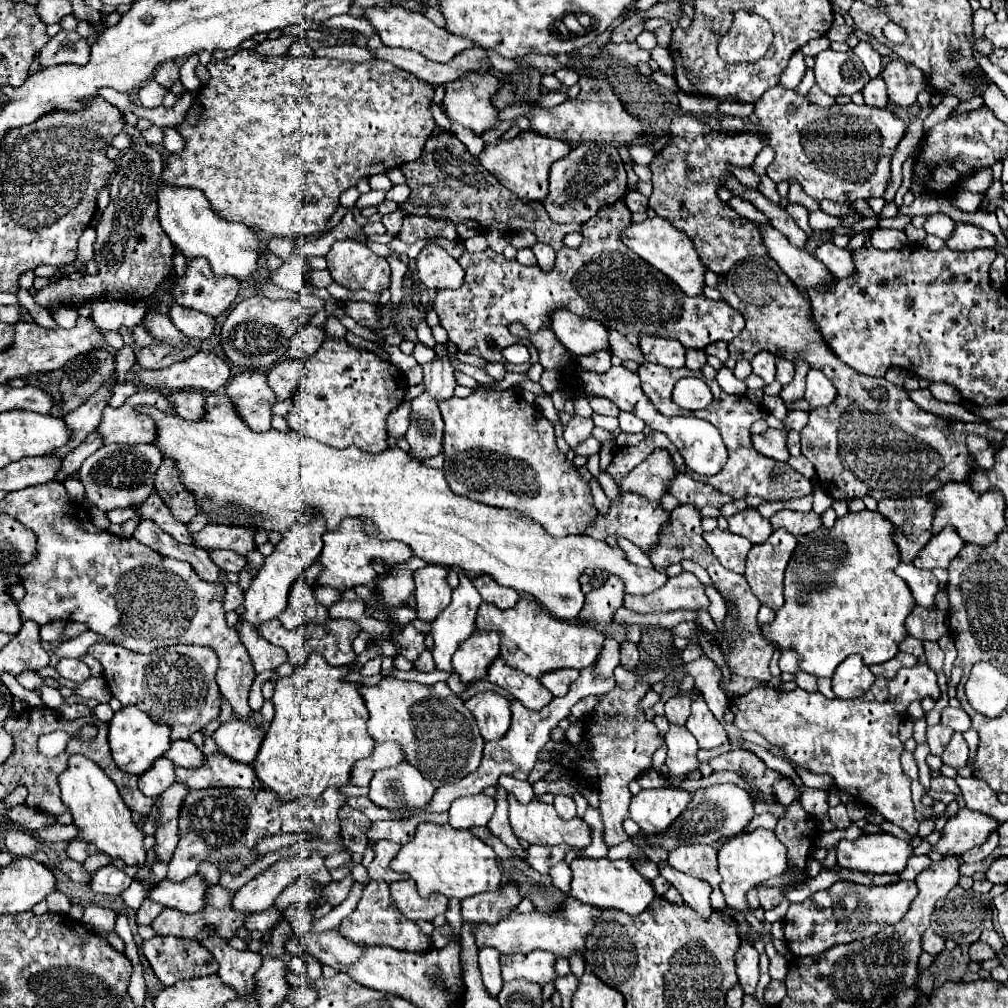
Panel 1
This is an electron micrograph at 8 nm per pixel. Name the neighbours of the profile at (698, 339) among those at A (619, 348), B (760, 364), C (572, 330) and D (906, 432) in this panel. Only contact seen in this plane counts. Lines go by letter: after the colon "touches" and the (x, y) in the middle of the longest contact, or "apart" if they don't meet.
A: touches (618, 331)
B: apart
C: touches (579, 316)
D: touches (740, 315)

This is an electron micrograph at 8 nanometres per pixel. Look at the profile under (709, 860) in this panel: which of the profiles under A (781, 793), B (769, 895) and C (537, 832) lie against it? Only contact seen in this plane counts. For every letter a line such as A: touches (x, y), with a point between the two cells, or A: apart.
A: apart
B: apart
C: apart

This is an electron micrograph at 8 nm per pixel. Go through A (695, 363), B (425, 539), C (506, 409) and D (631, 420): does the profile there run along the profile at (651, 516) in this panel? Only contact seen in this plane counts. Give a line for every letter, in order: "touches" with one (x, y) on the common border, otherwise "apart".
A: apart
B: touches (593, 537)
C: touches (589, 523)
D: apart

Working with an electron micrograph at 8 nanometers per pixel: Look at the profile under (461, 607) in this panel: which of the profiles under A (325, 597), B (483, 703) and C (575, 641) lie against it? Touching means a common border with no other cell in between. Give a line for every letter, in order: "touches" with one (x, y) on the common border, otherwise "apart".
A: apart
B: apart
C: touches (477, 610)

